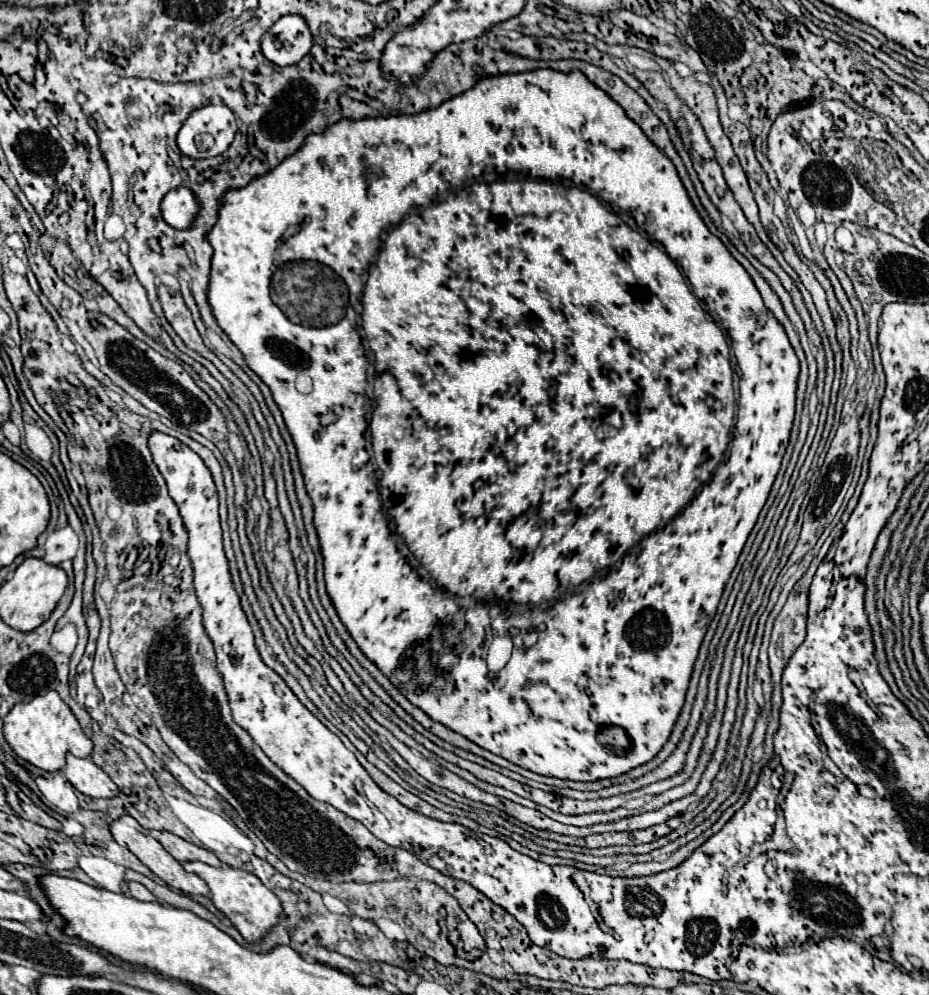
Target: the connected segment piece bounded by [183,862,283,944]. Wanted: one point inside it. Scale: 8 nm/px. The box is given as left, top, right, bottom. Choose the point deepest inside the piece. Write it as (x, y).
(253, 909)

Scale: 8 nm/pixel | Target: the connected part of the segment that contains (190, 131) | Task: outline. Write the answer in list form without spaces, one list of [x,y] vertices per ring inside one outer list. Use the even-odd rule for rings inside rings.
[[[207,104],[203,108],[197,108],[189,114],[189,118],[183,122],[183,126],[177,135],[177,145],[183,156],[187,158],[211,158],[219,156],[223,148],[227,148],[237,132],[235,114],[227,106],[215,106]],[[197,134],[211,134],[215,138],[215,146],[211,150],[197,150],[195,136]]]

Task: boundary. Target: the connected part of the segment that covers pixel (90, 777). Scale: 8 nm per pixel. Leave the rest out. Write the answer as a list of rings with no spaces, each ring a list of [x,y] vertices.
[[[67,754],[63,774],[77,792],[89,798],[115,798],[119,794],[115,782],[99,766],[95,766],[91,758],[75,758]]]

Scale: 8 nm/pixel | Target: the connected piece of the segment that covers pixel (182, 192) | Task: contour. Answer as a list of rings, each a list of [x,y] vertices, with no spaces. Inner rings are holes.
[[[183,186],[169,190],[161,200],[163,220],[173,228],[189,228],[197,210],[199,210],[199,204],[195,202],[193,192]]]

